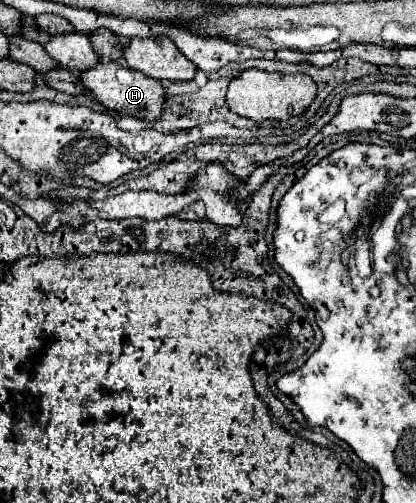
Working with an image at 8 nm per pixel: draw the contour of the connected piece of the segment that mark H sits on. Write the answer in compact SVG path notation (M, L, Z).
M99 62L95 68L81 72L83 86L93 92L93 96L109 110L121 116L135 116L139 120L159 120L165 104L165 88L159 80L145 76L143 72L125 68L119 62Z

